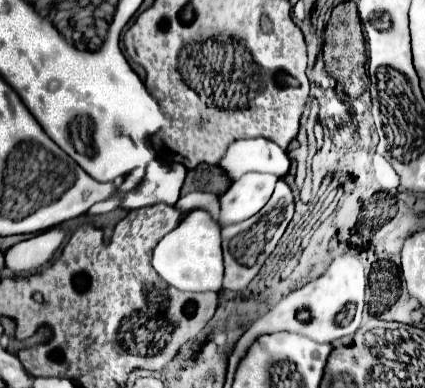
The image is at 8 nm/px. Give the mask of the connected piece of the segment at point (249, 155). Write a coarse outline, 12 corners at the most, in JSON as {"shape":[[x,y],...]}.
{"shape":[[239,139],[219,167],[237,181],[249,171],[285,177],[287,153],[269,139]]}

